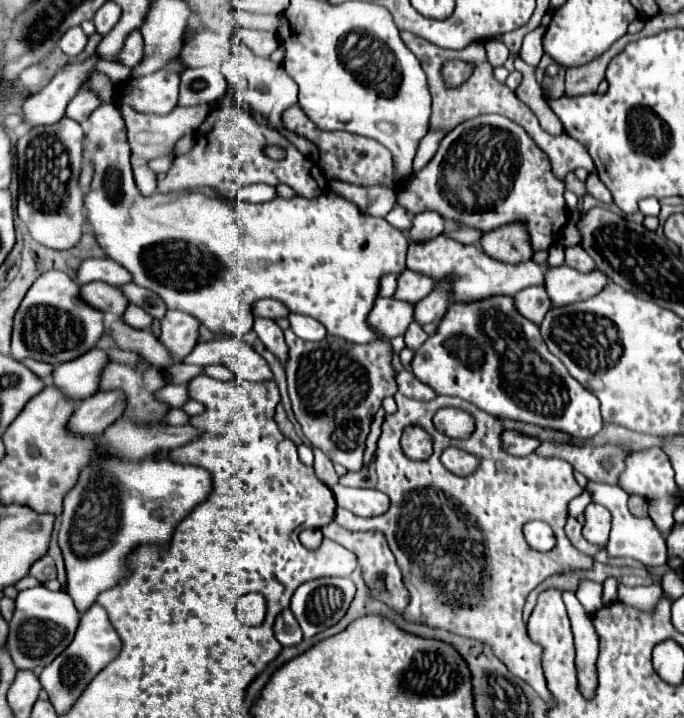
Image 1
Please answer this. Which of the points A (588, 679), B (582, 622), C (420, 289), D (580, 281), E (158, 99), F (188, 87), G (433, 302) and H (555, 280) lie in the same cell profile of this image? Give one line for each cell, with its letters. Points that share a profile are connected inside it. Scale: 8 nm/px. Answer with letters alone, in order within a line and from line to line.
A B
C
D H
E
F
G

